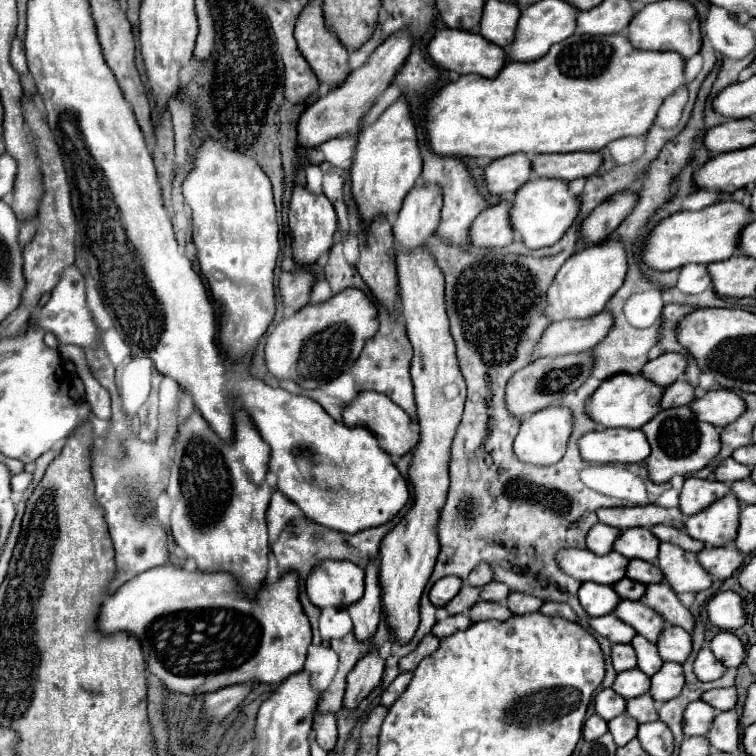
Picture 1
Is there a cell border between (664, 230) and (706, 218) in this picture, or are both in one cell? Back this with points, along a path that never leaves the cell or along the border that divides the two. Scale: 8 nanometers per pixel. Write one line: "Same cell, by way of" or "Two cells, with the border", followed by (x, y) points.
Same cell, by way of (685, 225)

